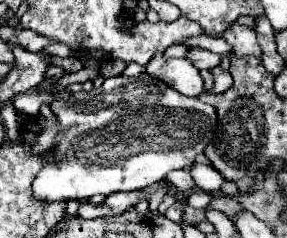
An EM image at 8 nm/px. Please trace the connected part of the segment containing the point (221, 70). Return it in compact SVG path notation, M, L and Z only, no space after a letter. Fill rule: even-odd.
M224 56L220 66L210 70L212 76L214 76L214 86L210 88L212 94L222 94L222 92L226 92L232 86L232 76L228 72L228 66L230 66L230 60L228 60L228 56Z

